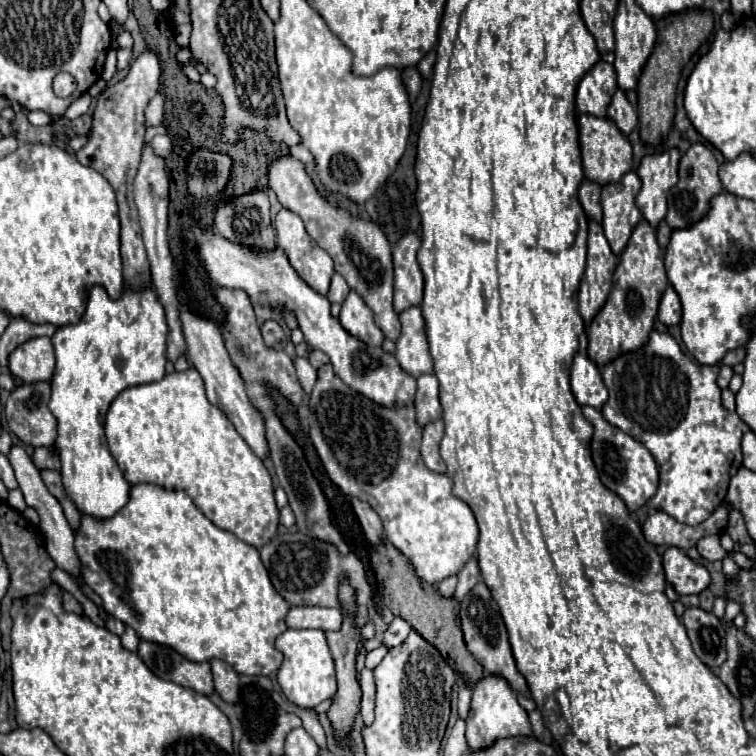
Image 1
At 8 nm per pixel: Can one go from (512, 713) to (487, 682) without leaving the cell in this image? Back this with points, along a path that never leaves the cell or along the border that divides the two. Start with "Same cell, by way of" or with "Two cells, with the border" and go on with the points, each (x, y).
Same cell, by way of (510, 705)

